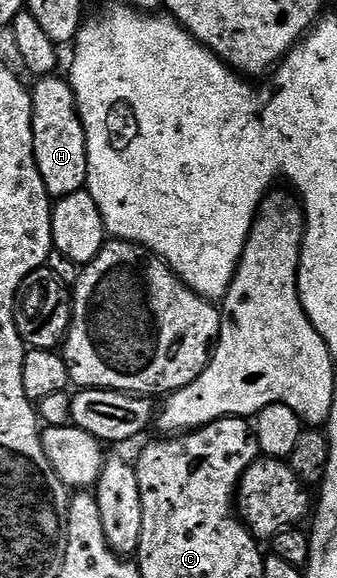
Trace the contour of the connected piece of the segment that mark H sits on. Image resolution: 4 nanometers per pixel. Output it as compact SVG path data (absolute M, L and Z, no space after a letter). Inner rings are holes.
M58 75L42 77L31 93L31 125L33 126L33 150L41 182L45 184L47 195L52 198L68 196L84 191L87 183L87 143L85 142L83 123L75 106L75 95L66 79L58 80Z

